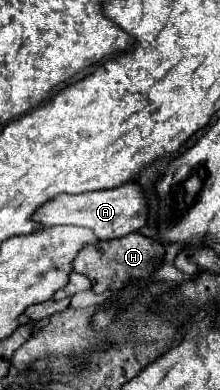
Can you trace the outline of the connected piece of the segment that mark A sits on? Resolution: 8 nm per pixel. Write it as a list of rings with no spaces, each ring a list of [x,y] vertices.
[[[122,184],[112,190],[96,190],[86,194],[58,194],[42,208],[36,210],[32,216],[36,224],[44,226],[56,226],[56,224],[74,224],[74,226],[86,226],[90,228],[98,240],[112,240],[126,236],[130,232],[138,232],[146,224],[146,198],[136,184]]]

